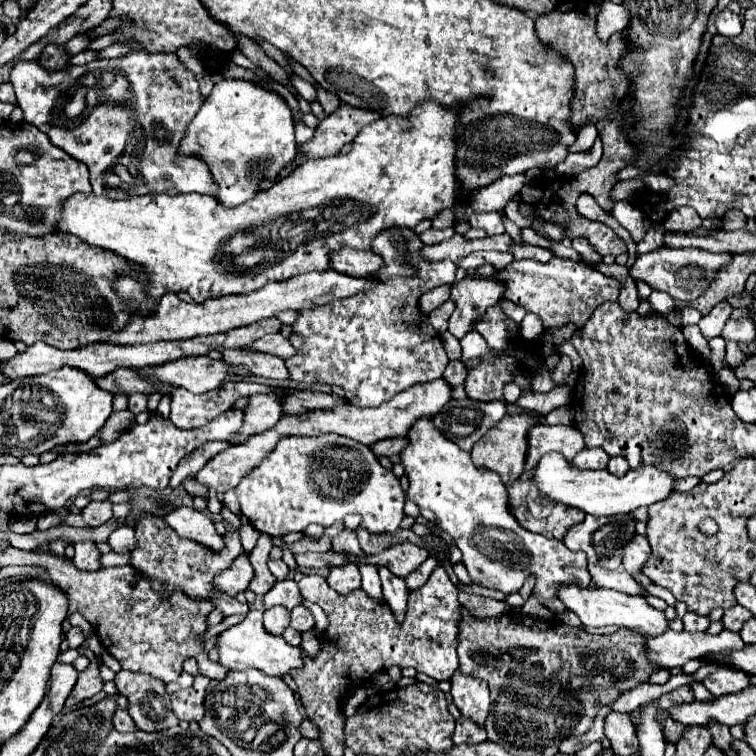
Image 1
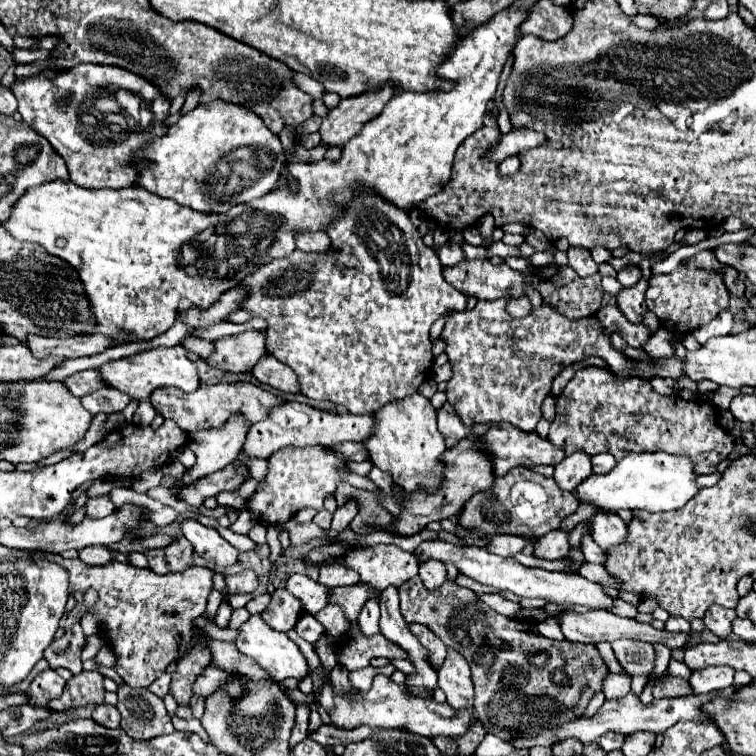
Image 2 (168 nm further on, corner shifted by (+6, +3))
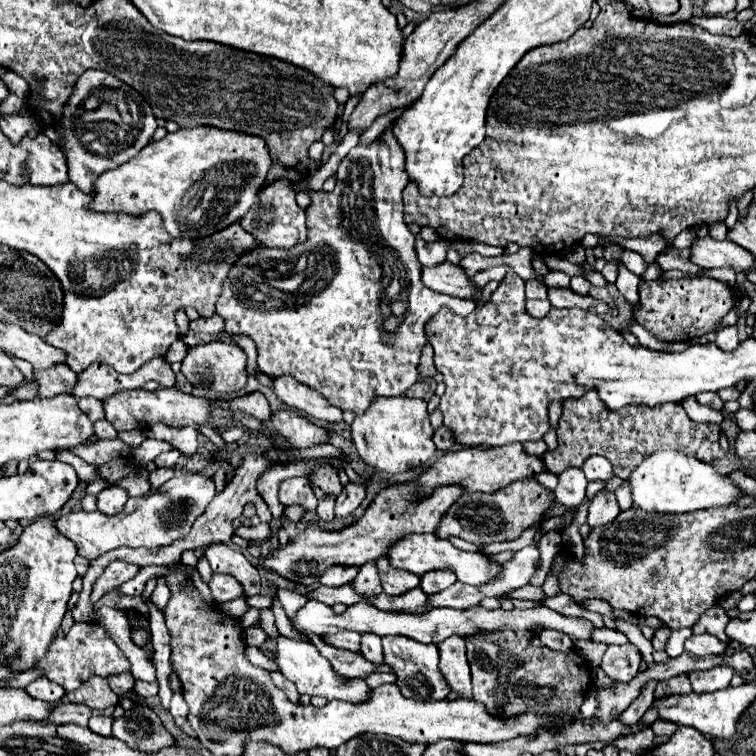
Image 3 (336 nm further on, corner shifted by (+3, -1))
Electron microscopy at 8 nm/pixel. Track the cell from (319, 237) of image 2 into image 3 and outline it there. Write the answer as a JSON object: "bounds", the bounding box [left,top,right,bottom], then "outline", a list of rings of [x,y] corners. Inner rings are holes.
{"bounds":[239,180,307,248],"outline":[[[279,180],[277,184],[271,184],[259,194],[259,202],[249,208],[249,212],[239,220],[245,232],[249,232],[261,246],[267,248],[291,248],[305,240],[307,228],[305,228],[305,212],[295,202],[295,192],[291,188],[291,182]]]}

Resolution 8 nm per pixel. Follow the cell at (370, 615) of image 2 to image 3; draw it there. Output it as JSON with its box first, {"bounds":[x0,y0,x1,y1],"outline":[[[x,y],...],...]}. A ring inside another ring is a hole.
{"bounds":[361,634,383,664],"outline":[[[361,634],[361,654],[365,660],[369,660],[371,664],[383,664],[383,656],[381,656],[381,638],[379,636],[365,636]]]}

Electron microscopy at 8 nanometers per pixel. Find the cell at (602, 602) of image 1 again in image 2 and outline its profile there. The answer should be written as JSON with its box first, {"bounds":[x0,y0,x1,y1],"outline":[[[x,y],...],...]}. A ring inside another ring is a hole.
{"bounds":[414,540,616,612],"outline":[[[426,540],[422,542],[414,554],[422,554],[420,562],[424,560],[444,560],[444,562],[452,562],[462,574],[478,580],[480,584],[488,584],[496,590],[510,590],[518,596],[526,596],[526,598],[542,598],[546,602],[554,602],[562,608],[586,608],[590,612],[594,610],[612,610],[612,606],[616,604],[616,598],[608,596],[604,592],[604,588],[596,582],[590,582],[586,578],[582,578],[576,572],[548,572],[542,568],[528,568],[522,566],[516,560],[504,560],[502,556],[494,556],[492,552],[486,552],[486,548],[464,548],[464,546],[454,546],[442,540]]]}

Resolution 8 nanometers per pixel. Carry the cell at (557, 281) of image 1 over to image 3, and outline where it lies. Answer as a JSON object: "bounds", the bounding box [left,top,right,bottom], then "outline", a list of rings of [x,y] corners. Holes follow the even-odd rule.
{"bounds":[421,262,481,300],"outline":[[[443,262],[439,266],[433,268],[421,268],[421,280],[425,284],[425,288],[431,288],[435,292],[453,296],[453,298],[475,298],[479,300],[481,290],[475,290],[469,284],[469,278],[465,276],[465,272],[451,262]]]}

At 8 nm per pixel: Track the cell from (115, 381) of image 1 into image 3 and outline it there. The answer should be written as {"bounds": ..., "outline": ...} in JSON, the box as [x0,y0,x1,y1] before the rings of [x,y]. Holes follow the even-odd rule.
{"bounds":[33,364,77,398],"outline":[[[57,364],[49,370],[33,370],[33,380],[39,386],[41,398],[53,398],[57,394],[69,392],[75,378],[77,374],[67,364]]]}

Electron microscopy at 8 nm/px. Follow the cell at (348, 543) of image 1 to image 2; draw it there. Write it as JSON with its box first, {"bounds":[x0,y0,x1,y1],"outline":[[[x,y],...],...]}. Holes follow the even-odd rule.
{"bounds":[332,500,358,532],"outline":[[[350,500],[346,506],[338,508],[336,514],[334,514],[334,520],[332,520],[332,530],[340,532],[340,530],[346,530],[352,522],[352,518],[356,516],[358,512],[358,502],[356,500]]]}

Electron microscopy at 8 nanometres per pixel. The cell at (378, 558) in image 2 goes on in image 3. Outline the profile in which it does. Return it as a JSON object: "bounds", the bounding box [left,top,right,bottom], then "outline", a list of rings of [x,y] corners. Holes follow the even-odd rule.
{"bounds":[379,556,421,596],"outline":[[[385,556],[379,558],[379,576],[383,584],[383,592],[387,596],[401,596],[419,586],[421,578],[413,576],[413,572],[397,572],[397,568],[389,568]]]}

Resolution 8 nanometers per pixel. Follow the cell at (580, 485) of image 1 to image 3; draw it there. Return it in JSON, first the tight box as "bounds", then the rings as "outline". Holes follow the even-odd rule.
{"bounds":[629,450,741,514],"outline":[[[675,450],[655,452],[653,456],[645,458],[629,476],[629,484],[633,488],[635,506],[647,512],[683,514],[715,506],[729,506],[741,498],[741,488],[727,474],[723,476],[711,464],[689,458]]]}

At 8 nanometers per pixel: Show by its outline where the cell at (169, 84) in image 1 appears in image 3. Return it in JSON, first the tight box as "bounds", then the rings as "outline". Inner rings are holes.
{"bounds":[55,68,157,194],"outline":[[[91,68],[77,80],[73,96],[63,108],[61,124],[55,126],[55,130],[65,140],[69,180],[85,194],[91,194],[93,182],[101,172],[125,164],[149,144],[153,132],[157,130],[157,120],[139,92],[109,72]]]}

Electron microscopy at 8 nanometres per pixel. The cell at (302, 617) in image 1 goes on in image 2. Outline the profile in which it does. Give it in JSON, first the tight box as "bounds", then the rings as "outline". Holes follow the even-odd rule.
{"bounds":[294,612,326,644],"outline":[[[304,612],[304,614],[298,618],[294,630],[298,632],[298,636],[302,636],[302,638],[304,638],[306,642],[310,642],[310,644],[314,644],[314,642],[326,632],[324,626],[322,626],[312,614],[308,614],[308,612]]]}

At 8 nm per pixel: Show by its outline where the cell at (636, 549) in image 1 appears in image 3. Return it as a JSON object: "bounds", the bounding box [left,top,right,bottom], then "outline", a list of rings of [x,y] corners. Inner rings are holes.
{"bounds":[587,490,621,526],"outline":[[[599,490],[589,504],[589,516],[587,516],[587,524],[589,526],[603,526],[613,522],[619,516],[621,508],[615,500],[613,492],[607,490]]]}

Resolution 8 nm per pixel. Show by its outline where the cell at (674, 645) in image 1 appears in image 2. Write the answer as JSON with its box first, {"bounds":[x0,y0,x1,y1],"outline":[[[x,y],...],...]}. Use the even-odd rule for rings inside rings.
{"bounds":[612,640,656,676],"outline":[[[616,640],[612,644],[616,658],[620,660],[622,668],[630,676],[650,676],[656,662],[656,650],[650,642],[638,642],[638,640]]]}

